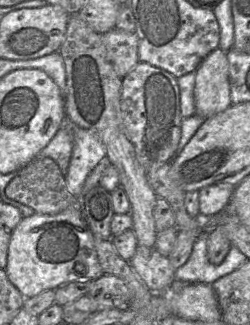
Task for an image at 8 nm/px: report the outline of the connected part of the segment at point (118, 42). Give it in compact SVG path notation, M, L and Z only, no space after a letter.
M116 28L102 34L109 62L121 78L124 78L139 63L138 37L135 32Z

